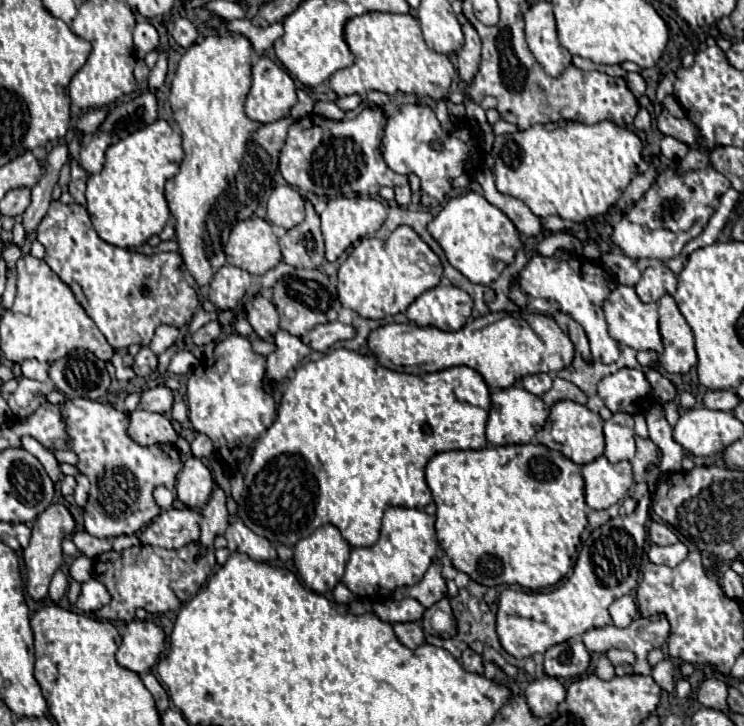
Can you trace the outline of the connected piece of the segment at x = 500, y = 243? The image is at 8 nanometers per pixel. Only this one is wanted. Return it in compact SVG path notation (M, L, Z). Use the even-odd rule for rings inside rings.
M476 191L450 197L434 221L430 221L428 233L444 249L450 265L480 285L488 285L498 279L502 269L512 263L520 247L520 233L514 229L514 223Z

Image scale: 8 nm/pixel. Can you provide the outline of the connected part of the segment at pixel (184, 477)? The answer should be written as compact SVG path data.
M190 457L184 463L184 469L178 473L178 483L176 483L176 493L178 499L192 507L192 509L202 509L214 489L214 479L208 467L196 457Z

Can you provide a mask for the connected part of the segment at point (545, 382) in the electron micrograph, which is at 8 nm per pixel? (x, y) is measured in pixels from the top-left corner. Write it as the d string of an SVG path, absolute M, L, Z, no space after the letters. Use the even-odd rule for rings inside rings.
M548 373L526 375L526 377L520 381L520 385L522 385L526 391L534 393L534 395L542 395L542 393L546 393L548 389L552 389L552 377L550 377Z

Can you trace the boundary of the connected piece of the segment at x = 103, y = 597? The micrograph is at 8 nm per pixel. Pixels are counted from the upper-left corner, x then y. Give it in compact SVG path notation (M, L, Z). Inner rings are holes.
M90 579L86 583L82 583L82 593L76 601L76 607L80 611L86 611L86 613L96 613L98 609L102 609L106 603L110 601L110 593L108 589L96 581L96 579Z

